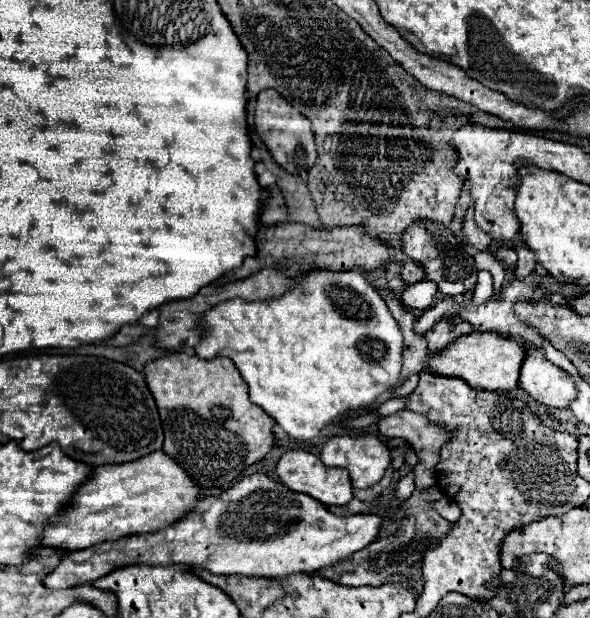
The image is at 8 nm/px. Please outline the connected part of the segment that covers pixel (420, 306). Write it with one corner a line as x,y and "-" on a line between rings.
420,280
412,286
406,286
406,290
402,292
402,304
410,310
426,310
432,302
434,302
434,296
438,292
438,286
434,286
434,282
428,282
428,280

